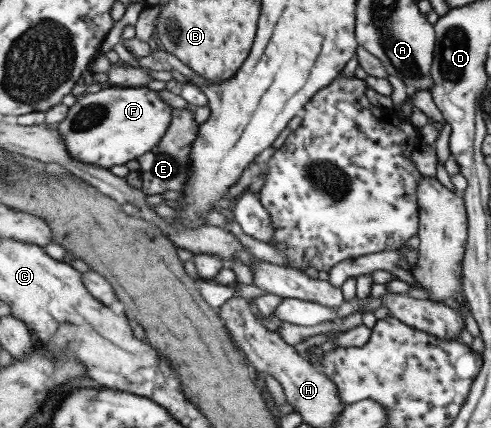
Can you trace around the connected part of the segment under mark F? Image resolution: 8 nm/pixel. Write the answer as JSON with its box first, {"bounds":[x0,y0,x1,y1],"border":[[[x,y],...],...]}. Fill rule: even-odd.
{"bounds":[56,87,172,169],"border":[[[109,87],[78,97],[69,107],[66,119],[57,123],[56,127],[72,159],[109,169],[152,151],[168,130],[172,109],[159,99],[157,92],[148,87]]]}

